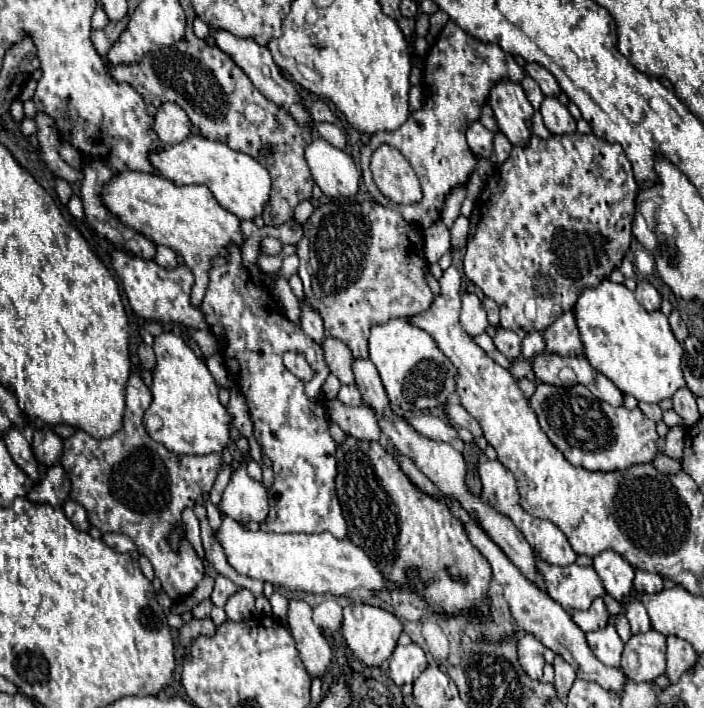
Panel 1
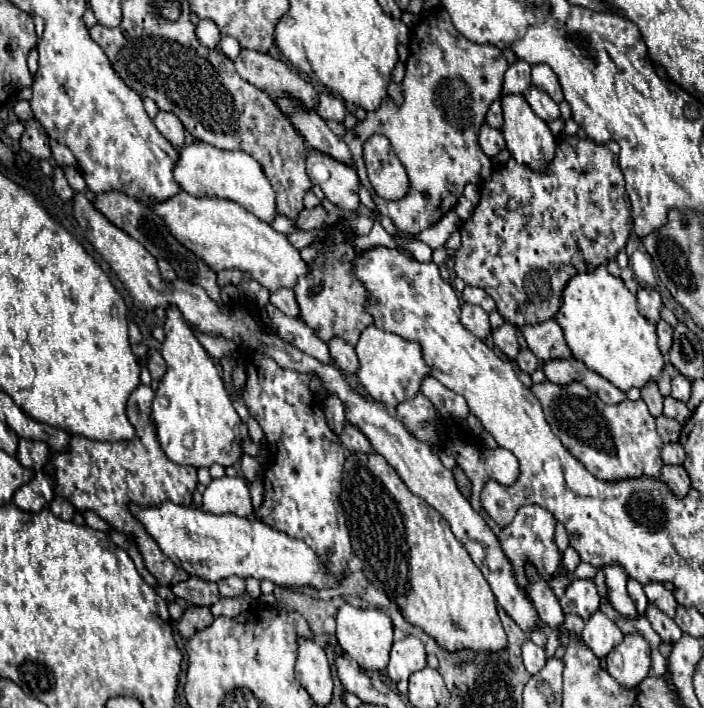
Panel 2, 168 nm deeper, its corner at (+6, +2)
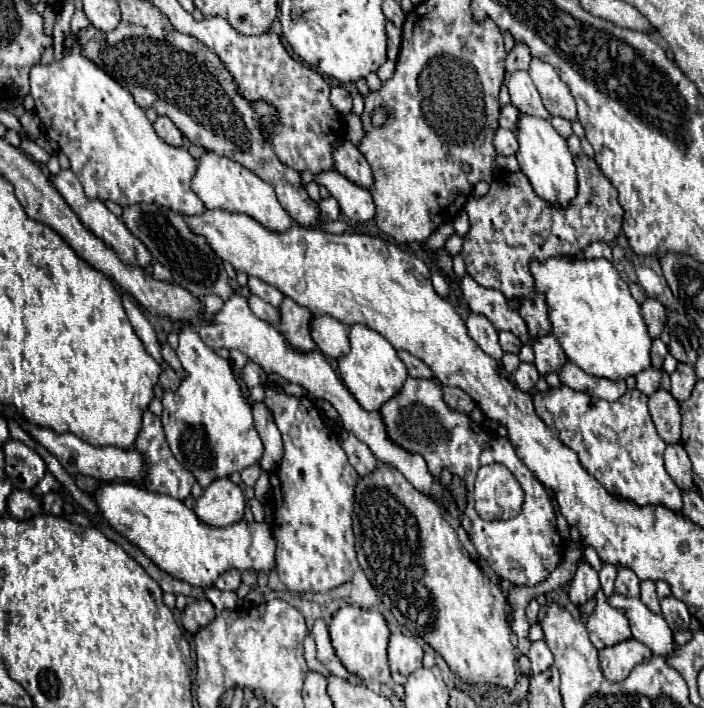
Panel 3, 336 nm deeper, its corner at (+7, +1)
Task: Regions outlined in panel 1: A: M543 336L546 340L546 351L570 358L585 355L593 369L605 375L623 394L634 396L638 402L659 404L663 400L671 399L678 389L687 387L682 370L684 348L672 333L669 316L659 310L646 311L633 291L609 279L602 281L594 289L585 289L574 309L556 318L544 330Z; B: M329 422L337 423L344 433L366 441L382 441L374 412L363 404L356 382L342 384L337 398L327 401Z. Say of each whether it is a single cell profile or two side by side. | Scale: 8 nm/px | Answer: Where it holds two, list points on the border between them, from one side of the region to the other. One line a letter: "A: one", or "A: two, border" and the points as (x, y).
A: two, border (573, 309), (579, 332), (585, 354)
B: two, border (337, 398), (349, 405), (362, 404)

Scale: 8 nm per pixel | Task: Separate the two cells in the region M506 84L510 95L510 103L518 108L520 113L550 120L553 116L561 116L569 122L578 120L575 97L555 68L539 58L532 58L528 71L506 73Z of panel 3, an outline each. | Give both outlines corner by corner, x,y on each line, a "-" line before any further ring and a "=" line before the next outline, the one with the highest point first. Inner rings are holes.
532,58
528,74
552,117
561,116
572,123
578,120
575,97
551,64
=
518,70
517,72
506,73
506,84
510,95
510,103
518,108
520,113
550,120
551,113
543,105
539,91
528,71

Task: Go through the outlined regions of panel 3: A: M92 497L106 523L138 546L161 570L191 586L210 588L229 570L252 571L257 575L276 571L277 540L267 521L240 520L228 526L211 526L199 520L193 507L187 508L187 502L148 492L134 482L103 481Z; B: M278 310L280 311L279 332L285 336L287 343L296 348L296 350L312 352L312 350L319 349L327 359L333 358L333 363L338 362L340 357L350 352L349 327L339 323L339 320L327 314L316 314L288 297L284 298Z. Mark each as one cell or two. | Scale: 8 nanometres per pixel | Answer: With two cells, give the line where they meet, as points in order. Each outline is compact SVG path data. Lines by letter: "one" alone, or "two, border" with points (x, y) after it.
A: one
B: two, border (316, 314), (312, 318), (310, 326), (310, 336), (316, 348)

